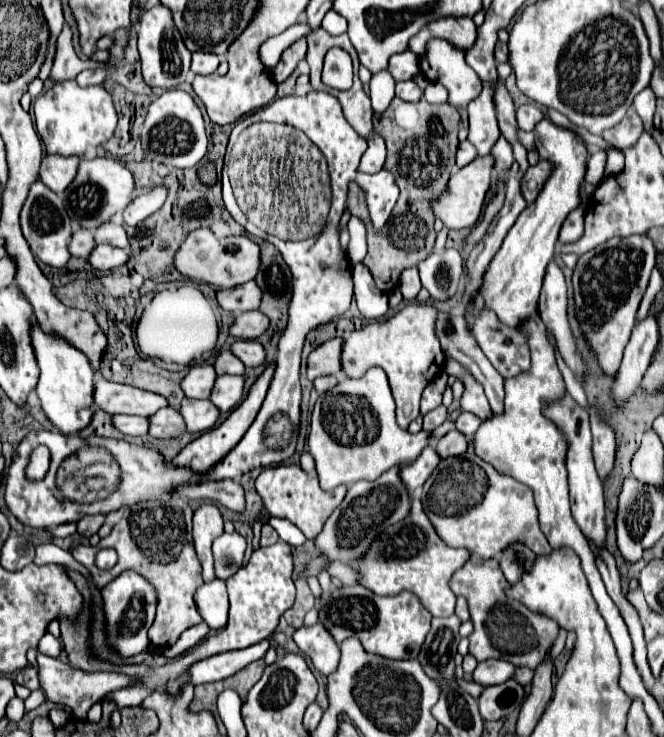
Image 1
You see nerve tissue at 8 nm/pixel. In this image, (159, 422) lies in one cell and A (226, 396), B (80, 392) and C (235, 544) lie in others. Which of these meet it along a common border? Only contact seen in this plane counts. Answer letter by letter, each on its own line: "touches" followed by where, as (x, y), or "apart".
A: apart
B: apart
C: apart

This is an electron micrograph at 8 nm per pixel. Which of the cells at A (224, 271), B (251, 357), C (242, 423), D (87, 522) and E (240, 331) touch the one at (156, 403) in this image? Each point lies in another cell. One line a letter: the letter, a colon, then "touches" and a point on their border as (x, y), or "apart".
A: apart
B: apart
C: apart
D: apart
E: apart

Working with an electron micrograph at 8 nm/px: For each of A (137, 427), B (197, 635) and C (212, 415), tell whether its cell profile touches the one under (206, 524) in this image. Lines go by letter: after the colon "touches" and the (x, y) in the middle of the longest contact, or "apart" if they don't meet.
A: apart
B: apart
C: apart

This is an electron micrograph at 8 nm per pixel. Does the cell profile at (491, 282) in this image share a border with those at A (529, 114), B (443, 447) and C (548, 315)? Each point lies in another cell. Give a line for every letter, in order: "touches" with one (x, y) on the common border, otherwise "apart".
A: touches (537, 124)
B: apart
C: touches (542, 284)

